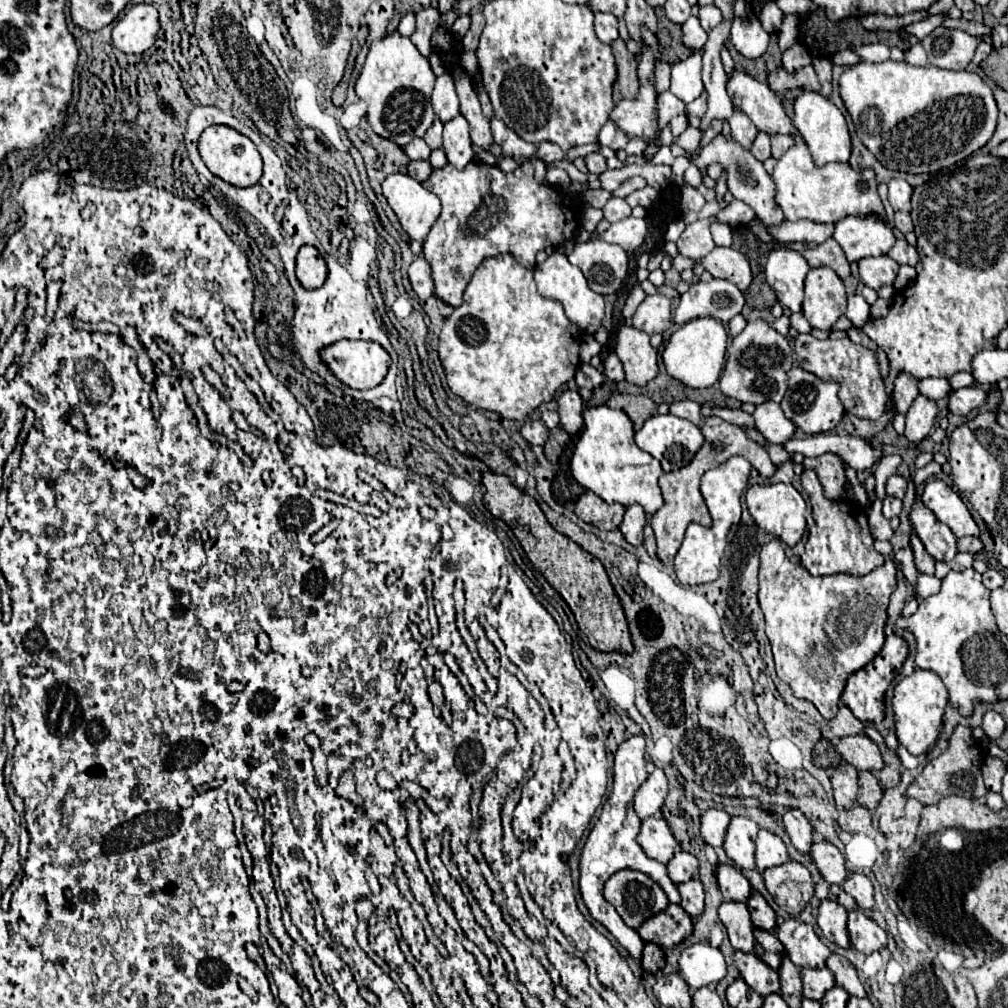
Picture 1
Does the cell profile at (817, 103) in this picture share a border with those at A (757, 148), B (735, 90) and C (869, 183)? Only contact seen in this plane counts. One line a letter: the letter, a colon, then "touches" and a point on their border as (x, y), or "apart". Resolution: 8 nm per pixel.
A: apart
B: touches (794, 126)
C: touches (812, 157)

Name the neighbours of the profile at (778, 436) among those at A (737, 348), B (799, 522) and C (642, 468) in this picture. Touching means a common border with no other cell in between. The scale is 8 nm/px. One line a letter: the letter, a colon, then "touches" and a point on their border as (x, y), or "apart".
A: touches (768, 401)
B: apart
C: apart

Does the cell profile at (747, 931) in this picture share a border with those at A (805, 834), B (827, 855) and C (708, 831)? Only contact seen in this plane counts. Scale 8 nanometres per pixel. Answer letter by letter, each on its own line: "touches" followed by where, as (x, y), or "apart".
A: apart
B: apart
C: apart

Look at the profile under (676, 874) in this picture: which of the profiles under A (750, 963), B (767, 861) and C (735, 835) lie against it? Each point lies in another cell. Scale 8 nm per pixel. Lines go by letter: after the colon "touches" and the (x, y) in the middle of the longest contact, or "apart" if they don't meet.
A: apart
B: apart
C: apart

